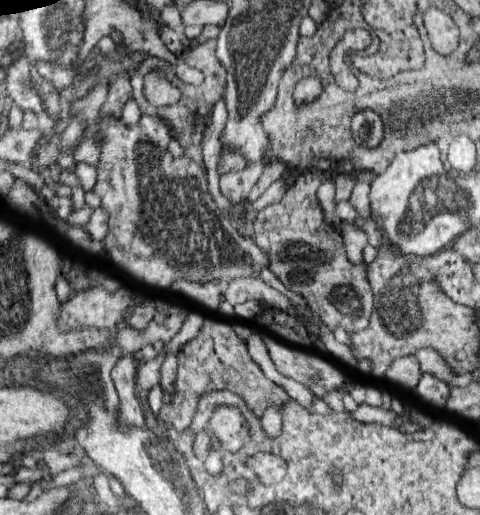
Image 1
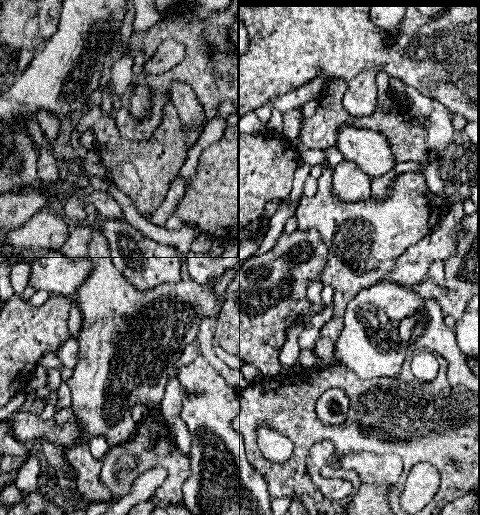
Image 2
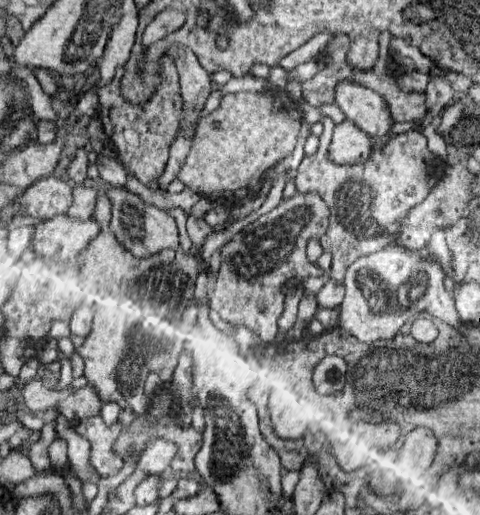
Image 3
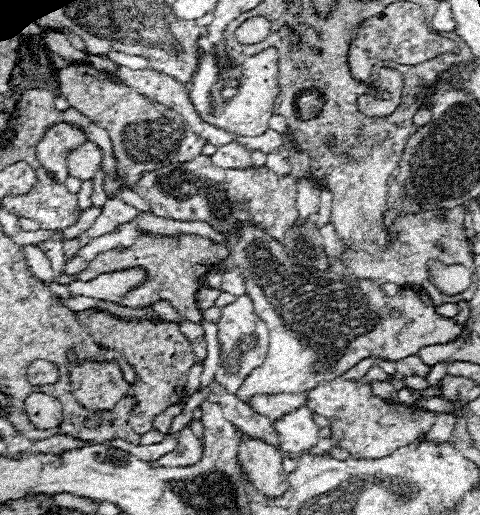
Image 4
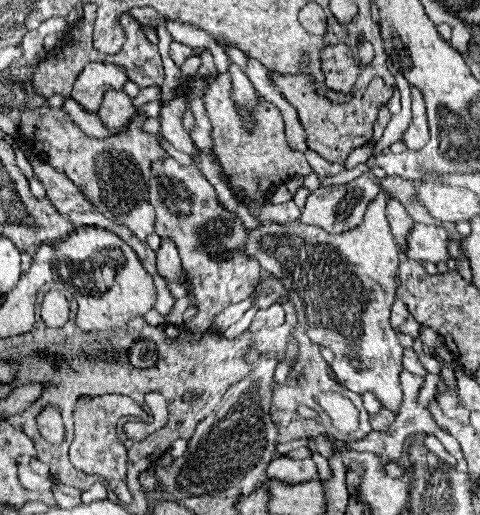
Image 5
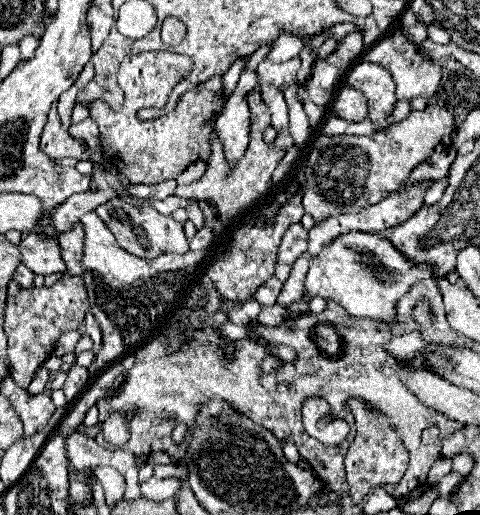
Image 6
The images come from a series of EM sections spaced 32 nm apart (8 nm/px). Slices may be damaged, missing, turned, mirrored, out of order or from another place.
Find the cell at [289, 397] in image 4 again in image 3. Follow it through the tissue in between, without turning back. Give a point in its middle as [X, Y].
[85, 197]

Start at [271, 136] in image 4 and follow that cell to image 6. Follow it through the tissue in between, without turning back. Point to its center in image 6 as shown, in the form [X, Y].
[294, 289]

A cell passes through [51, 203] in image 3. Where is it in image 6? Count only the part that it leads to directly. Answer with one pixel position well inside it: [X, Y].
[10, 213]

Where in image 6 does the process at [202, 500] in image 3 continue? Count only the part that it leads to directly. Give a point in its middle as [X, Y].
[156, 490]

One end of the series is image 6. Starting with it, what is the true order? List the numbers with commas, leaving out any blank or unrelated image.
6, 4, 5, 1, 2, 3

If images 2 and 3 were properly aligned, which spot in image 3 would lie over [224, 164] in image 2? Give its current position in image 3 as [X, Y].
[224, 130]

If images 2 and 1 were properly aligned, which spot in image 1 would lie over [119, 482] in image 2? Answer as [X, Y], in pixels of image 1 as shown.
[153, 76]

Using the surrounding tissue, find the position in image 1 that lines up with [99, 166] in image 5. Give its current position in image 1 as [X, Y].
[419, 317]

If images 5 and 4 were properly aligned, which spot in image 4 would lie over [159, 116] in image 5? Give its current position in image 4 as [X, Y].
[106, 203]

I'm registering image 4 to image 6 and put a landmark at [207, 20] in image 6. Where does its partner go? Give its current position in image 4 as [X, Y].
[23, 342]

